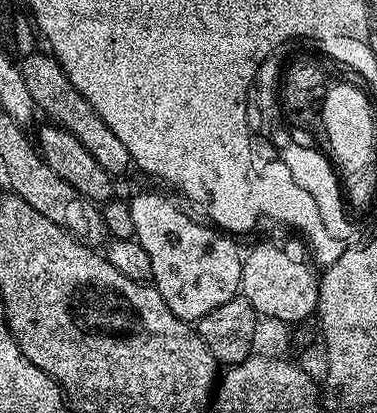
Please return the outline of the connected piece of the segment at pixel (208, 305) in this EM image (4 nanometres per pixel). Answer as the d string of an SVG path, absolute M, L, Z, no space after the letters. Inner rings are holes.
M138 192L130 198L128 203L132 212L132 221L135 225L134 238L142 245L144 252L148 252L148 260L152 260L152 285L154 289L160 292L164 304L168 304L168 308L177 318L191 324L197 323L199 318L208 316L208 312L212 312L212 308L220 308L220 304L228 304L228 300L239 297L242 288L242 260L244 254L243 251L238 251L238 246L234 243L237 241L233 237L219 232L213 225L205 224L206 226L201 226L200 223L193 222L176 203L169 202L162 194L141 194L141 192Z

